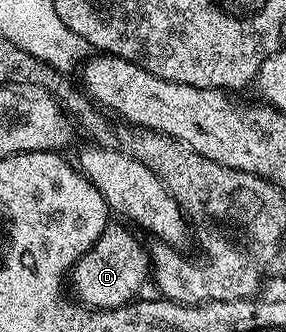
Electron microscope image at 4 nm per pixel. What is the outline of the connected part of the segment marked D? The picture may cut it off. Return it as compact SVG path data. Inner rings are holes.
M115 225L105 227L98 241L72 266L70 291L83 306L111 311L113 307L133 302L141 294L140 286L150 275L150 255L136 240L137 232L132 231Z

